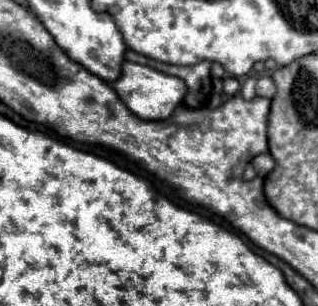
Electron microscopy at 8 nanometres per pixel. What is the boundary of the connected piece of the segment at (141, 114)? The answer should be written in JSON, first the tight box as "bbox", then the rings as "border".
{"bbox":[111,61,187,121],"border":[[[131,61],[123,63],[121,75],[111,83],[111,87],[115,89],[119,99],[131,109],[131,113],[135,113],[139,119],[151,119],[151,121],[167,119],[187,93],[187,87],[183,85],[183,81],[179,81],[179,77],[165,75],[147,65],[139,65]]]}

